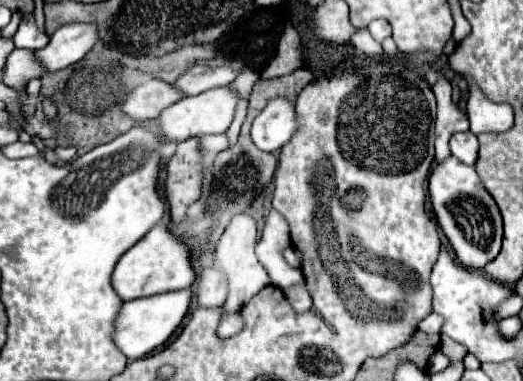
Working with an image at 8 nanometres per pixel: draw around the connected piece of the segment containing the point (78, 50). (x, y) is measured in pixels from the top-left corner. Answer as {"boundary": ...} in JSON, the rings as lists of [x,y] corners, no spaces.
{"boundary":[[[65,24],[55,30],[49,44],[35,52],[45,74],[63,70],[79,62],[97,42],[97,28],[93,24]]]}

